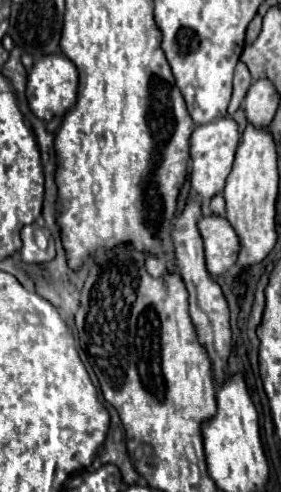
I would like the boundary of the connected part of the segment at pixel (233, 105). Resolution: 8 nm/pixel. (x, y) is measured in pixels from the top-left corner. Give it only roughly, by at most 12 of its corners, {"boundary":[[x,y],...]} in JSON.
{"boundary":[[238,62],[234,94],[228,114],[240,108],[252,78],[246,64]]}

